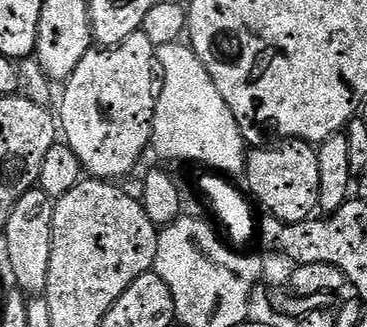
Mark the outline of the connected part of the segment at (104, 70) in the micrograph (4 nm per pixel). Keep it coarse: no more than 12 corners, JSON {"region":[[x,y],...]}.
{"region":[[92,47],[62,86],[65,144],[95,179],[151,145],[157,47]]}

